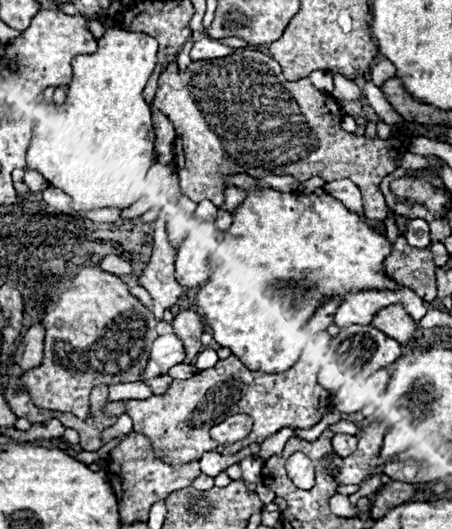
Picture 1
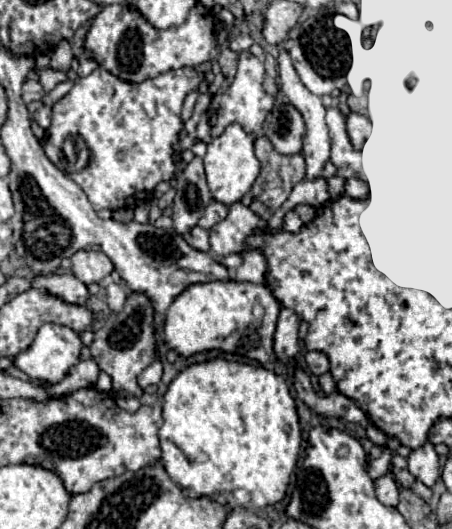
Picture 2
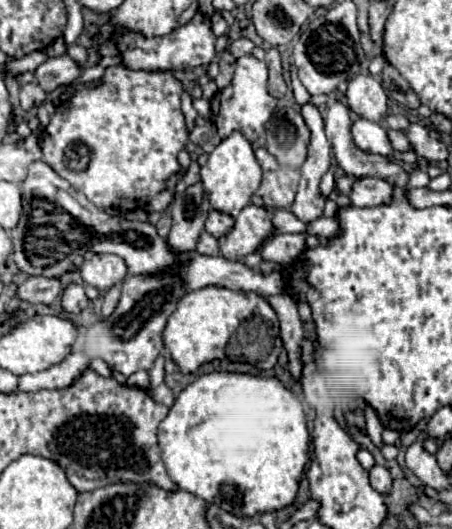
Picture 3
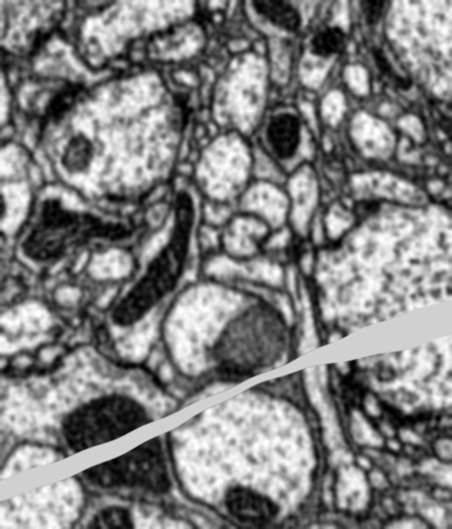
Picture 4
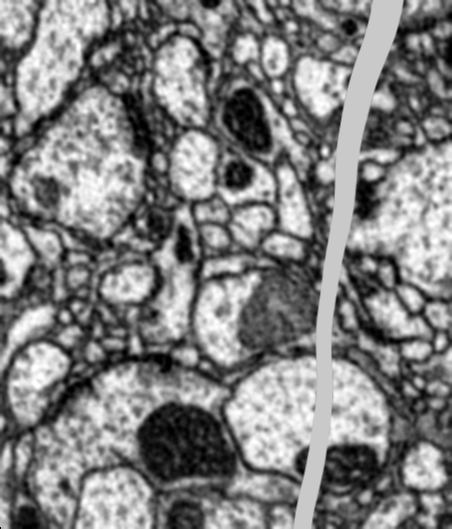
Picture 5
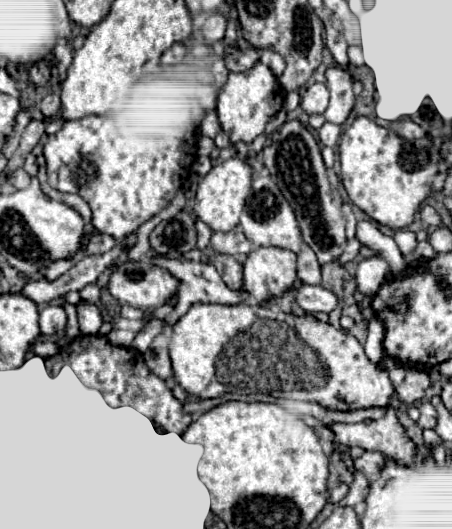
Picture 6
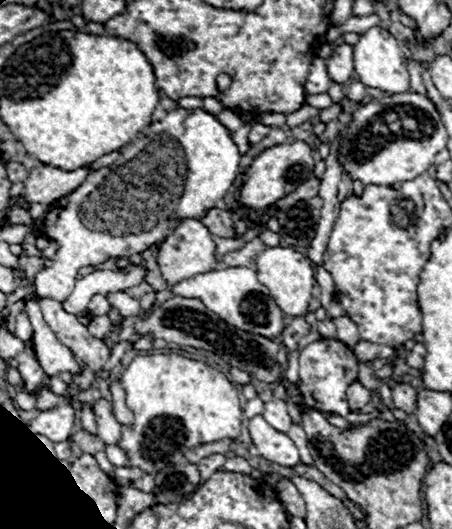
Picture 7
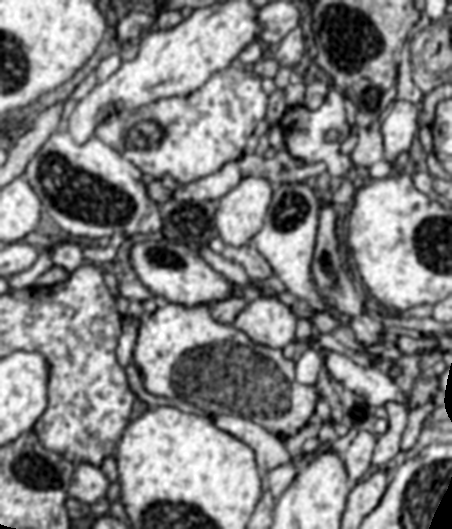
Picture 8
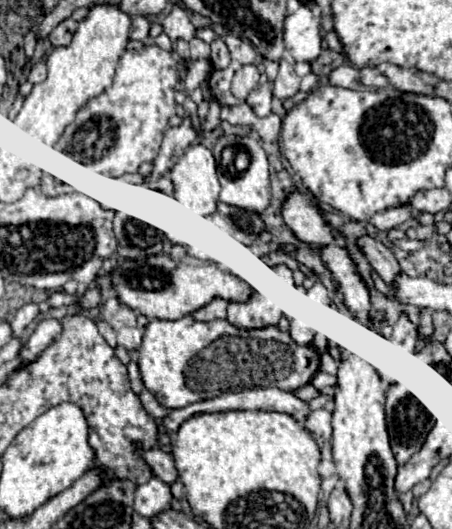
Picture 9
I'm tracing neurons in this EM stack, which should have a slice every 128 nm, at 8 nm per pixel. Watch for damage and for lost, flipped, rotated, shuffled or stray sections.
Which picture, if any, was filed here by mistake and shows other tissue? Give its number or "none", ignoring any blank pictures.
1

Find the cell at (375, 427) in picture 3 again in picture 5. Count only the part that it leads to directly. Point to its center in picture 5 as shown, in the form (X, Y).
(416, 302)

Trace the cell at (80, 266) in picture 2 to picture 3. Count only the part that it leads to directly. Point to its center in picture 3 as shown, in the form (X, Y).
(103, 272)

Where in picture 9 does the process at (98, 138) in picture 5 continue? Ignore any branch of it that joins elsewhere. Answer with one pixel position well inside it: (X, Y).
(114, 135)

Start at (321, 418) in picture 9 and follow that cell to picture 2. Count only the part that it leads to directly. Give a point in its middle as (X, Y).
(386, 490)

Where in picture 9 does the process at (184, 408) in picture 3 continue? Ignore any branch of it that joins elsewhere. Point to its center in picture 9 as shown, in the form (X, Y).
(255, 476)

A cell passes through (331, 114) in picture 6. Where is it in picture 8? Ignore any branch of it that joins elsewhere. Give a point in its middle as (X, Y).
(401, 125)

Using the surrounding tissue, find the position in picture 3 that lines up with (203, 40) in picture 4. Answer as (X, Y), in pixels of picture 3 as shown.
(205, 46)

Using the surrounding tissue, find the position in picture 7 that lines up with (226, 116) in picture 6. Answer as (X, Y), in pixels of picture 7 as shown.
(338, 347)

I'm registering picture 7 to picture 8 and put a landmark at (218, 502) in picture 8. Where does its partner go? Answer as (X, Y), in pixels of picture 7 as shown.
(35, 116)

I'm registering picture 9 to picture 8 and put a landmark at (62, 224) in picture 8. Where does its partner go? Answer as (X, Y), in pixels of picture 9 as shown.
(25, 282)

